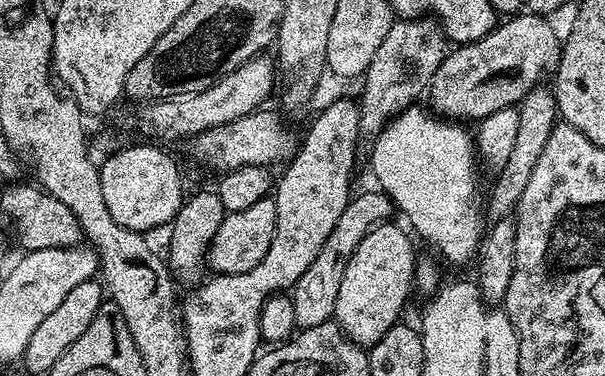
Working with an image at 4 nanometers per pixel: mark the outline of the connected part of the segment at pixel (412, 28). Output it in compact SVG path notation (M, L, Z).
M432 17L406 18L394 21L391 32L387 32L386 38L383 39L383 44L379 44L375 57L371 59L371 64L366 68L363 75L365 87L361 90L361 98L359 97L361 108L359 128L366 139L372 140L376 138L384 130L387 123L414 105L418 101L417 97L420 94L422 97L428 91L429 81L435 76L435 72L445 58L446 53L447 39Z

